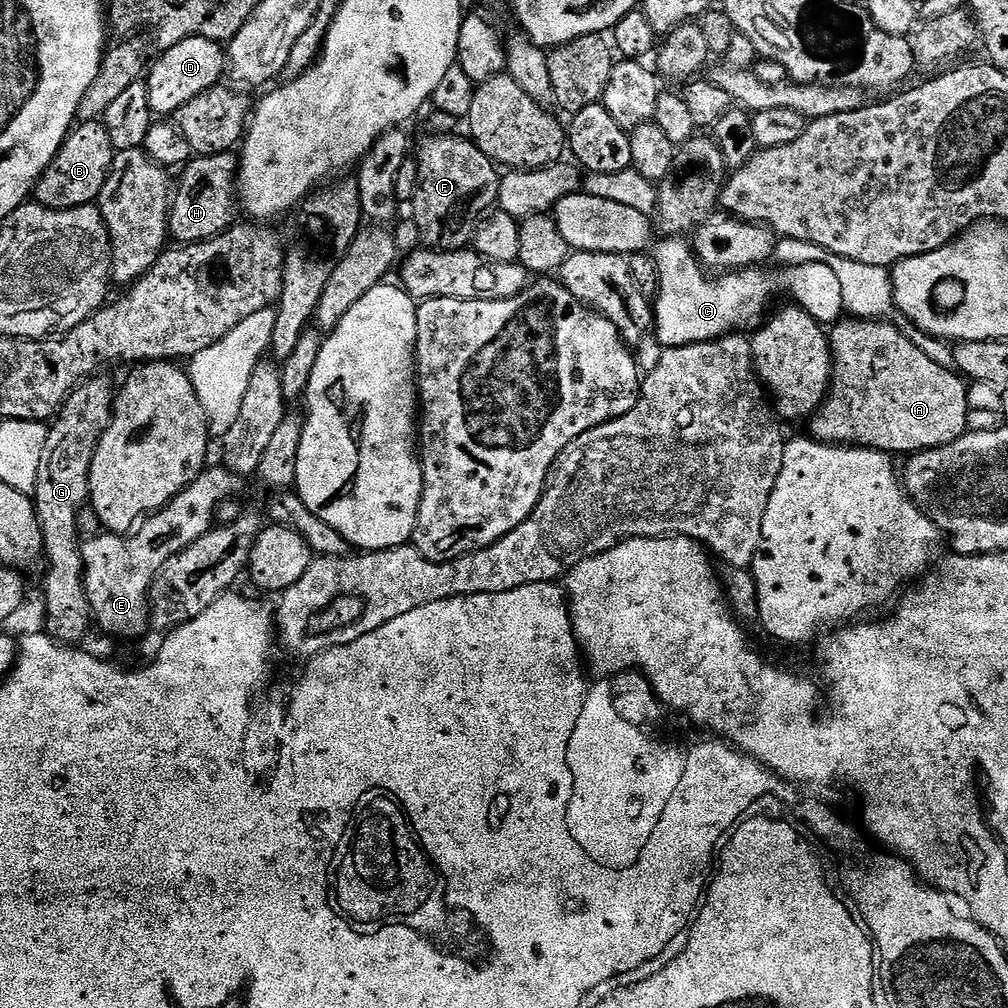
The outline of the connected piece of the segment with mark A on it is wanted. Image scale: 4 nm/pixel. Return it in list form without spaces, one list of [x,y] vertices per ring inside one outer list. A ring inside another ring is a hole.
[[[844,318],[839,322],[831,325],[830,339],[832,348],[832,359],[835,360],[832,372],[832,383],[830,395],[824,401],[820,408],[807,421],[811,439],[819,440],[822,444],[834,444],[837,446],[859,446],[861,448],[877,448],[880,452],[897,454],[915,454],[925,452],[931,448],[941,448],[950,442],[954,442],[959,436],[969,431],[968,416],[970,409],[968,407],[968,390],[969,385],[966,383],[963,375],[957,374],[953,369],[946,366],[938,366],[934,358],[926,358],[926,354],[899,327],[895,328],[895,323],[885,322],[882,320],[861,320],[859,318]]]

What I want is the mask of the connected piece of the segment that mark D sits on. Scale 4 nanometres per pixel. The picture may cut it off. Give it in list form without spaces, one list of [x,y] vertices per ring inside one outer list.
[[[201,36],[186,38],[182,42],[178,42],[178,46],[165,49],[159,55],[160,57],[157,60],[155,57],[154,63],[147,73],[146,83],[150,90],[150,106],[152,107],[152,111],[160,118],[171,117],[182,106],[186,106],[186,102],[190,102],[190,98],[198,98],[198,94],[217,87],[223,81],[220,79],[223,78],[224,72],[226,76],[226,48],[218,40],[202,38]]]

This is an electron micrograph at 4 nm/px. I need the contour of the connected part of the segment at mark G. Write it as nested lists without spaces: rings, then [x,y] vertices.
[[[97,374],[84,381],[67,400],[64,401],[59,412],[56,413],[48,429],[44,460],[41,463],[40,476],[37,478],[34,503],[36,517],[40,523],[40,533],[44,539],[44,556],[48,560],[48,577],[44,580],[44,608],[48,611],[47,631],[69,646],[79,645],[80,640],[88,636],[88,631],[94,628],[94,615],[92,611],[89,590],[84,580],[84,554],[82,551],[82,537],[78,528],[80,512],[90,504],[90,470],[94,462],[94,454],[98,450],[98,442],[102,434],[112,424],[114,411],[114,388],[104,377]]]

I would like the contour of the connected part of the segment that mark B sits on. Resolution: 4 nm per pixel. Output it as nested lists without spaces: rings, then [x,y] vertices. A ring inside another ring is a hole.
[[[83,121],[69,133],[59,154],[34,189],[35,201],[50,209],[72,209],[95,203],[112,168],[115,148],[103,121]]]

